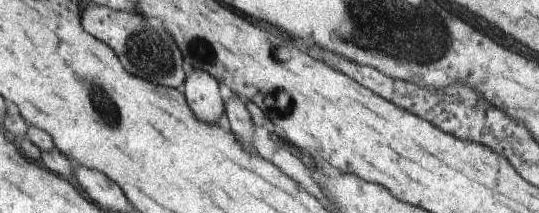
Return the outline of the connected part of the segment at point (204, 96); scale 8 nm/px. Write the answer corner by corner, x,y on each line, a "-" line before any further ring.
196,69
184,87
184,95
188,97
188,103
198,119
225,124
224,113
227,107
224,107
224,99
220,95
220,85
208,71

